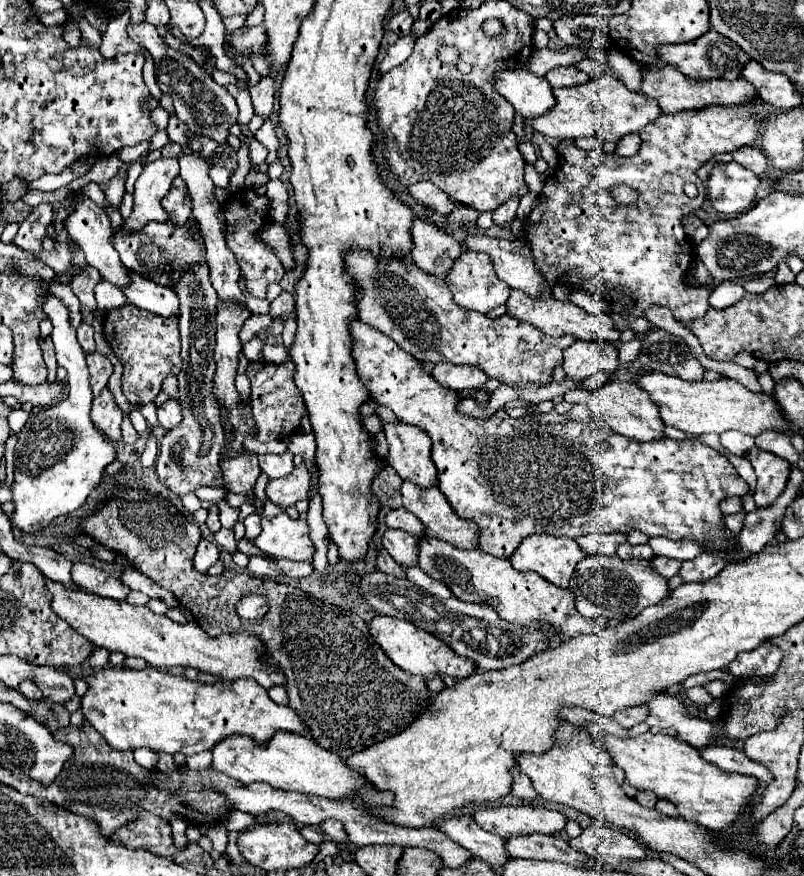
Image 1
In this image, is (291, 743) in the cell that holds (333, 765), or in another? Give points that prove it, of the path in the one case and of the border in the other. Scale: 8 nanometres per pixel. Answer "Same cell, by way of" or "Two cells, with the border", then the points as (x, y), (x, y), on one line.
Same cell, by way of (312, 759)

